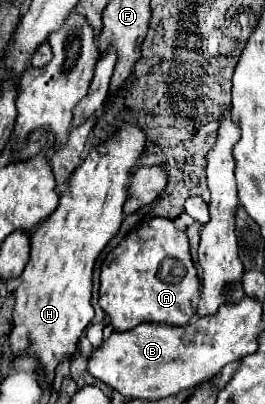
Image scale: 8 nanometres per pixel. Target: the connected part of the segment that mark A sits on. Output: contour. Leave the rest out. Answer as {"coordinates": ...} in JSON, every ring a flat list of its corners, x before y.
{"coordinates":[[147,218,141,226,131,230,119,244,113,248,103,264,101,264,101,288,99,288,99,304,109,316,111,326,117,332,125,332,145,322,165,324,165,326,185,326,191,316,197,312,201,294,201,282,197,276,197,268,193,264,189,242,185,232,177,230,169,218]]}

